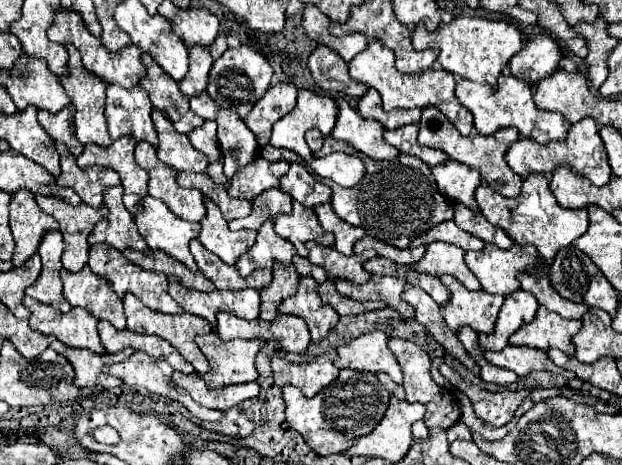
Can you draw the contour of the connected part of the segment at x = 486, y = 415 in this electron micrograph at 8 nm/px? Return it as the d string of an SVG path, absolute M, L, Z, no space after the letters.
M441 364L439 370L441 370L441 374L443 374L455 388L463 390L463 392L469 396L475 414L477 414L481 420L485 420L487 424L491 424L491 426L503 426L503 424L507 424L507 422L513 418L517 406L519 406L519 404L527 398L527 394L531 392L531 390L489 392L489 390L483 390L483 388L479 388L479 386L475 386L475 384L465 384L465 382L461 380L459 372L453 370L453 368L447 366L447 364Z

